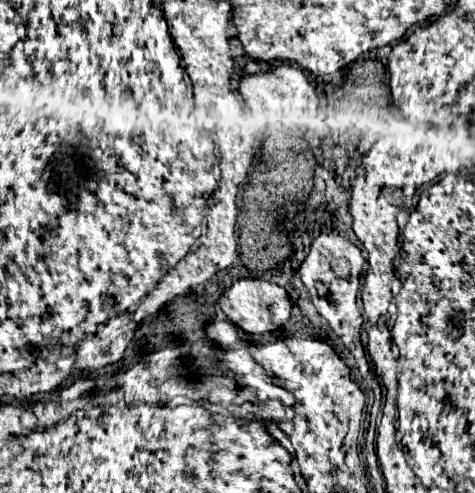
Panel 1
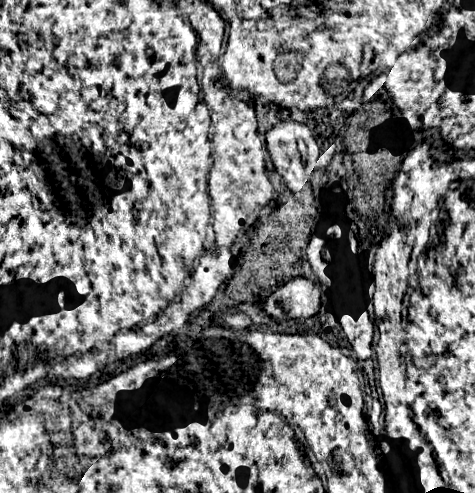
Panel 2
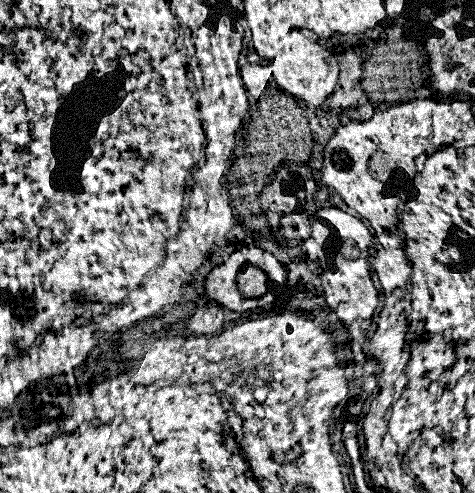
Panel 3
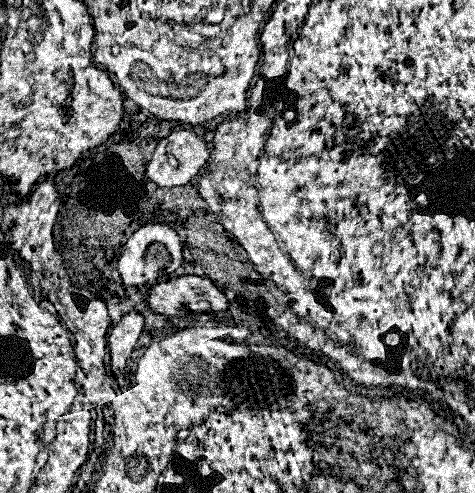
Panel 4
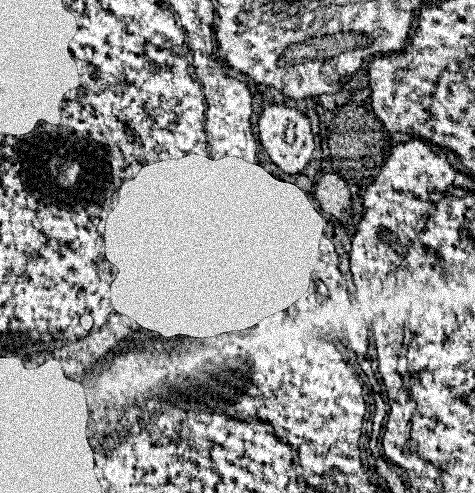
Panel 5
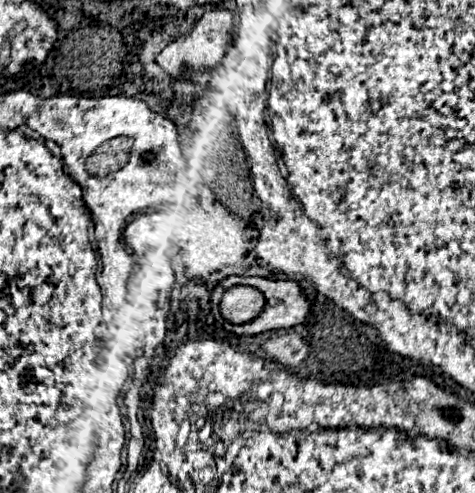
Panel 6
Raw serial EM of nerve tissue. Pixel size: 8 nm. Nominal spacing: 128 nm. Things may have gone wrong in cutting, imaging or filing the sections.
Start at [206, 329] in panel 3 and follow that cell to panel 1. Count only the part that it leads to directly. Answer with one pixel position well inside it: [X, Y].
[221, 332]

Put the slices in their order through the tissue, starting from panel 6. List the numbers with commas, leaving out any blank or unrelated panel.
6, 3, 1, 5, 2, 4

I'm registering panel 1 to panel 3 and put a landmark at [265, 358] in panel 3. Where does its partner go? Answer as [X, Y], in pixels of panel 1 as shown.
[283, 377]

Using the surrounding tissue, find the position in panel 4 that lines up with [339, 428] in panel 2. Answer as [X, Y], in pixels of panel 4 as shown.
[143, 438]

